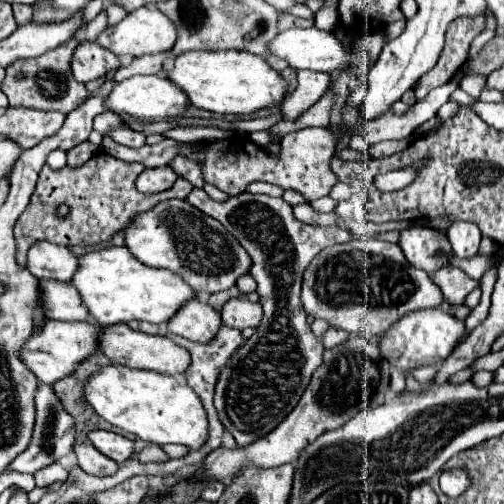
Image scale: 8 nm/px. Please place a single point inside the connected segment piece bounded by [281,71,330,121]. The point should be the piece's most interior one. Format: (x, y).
(311, 86)

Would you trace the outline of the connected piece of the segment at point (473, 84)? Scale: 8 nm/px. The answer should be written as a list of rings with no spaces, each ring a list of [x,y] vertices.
[[[466,73],[464,79],[460,81],[460,89],[464,89],[468,95],[472,97],[478,97],[482,87],[486,83],[486,77],[484,75],[478,75],[478,73]]]

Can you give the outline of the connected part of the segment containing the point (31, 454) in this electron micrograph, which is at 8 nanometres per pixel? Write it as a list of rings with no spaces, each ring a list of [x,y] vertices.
[[[40,385],[36,393],[36,427],[32,441],[26,449],[26,453],[20,453],[8,469],[20,471],[20,473],[34,473],[54,461],[58,461],[62,455],[66,455],[74,447],[74,419],[62,409],[58,397],[54,397],[54,391],[50,385]]]

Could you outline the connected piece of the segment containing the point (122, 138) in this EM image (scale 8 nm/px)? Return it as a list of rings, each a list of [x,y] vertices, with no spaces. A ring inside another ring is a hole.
[[[116,129],[110,133],[110,137],[126,147],[142,147],[146,143],[146,135],[132,129]]]

